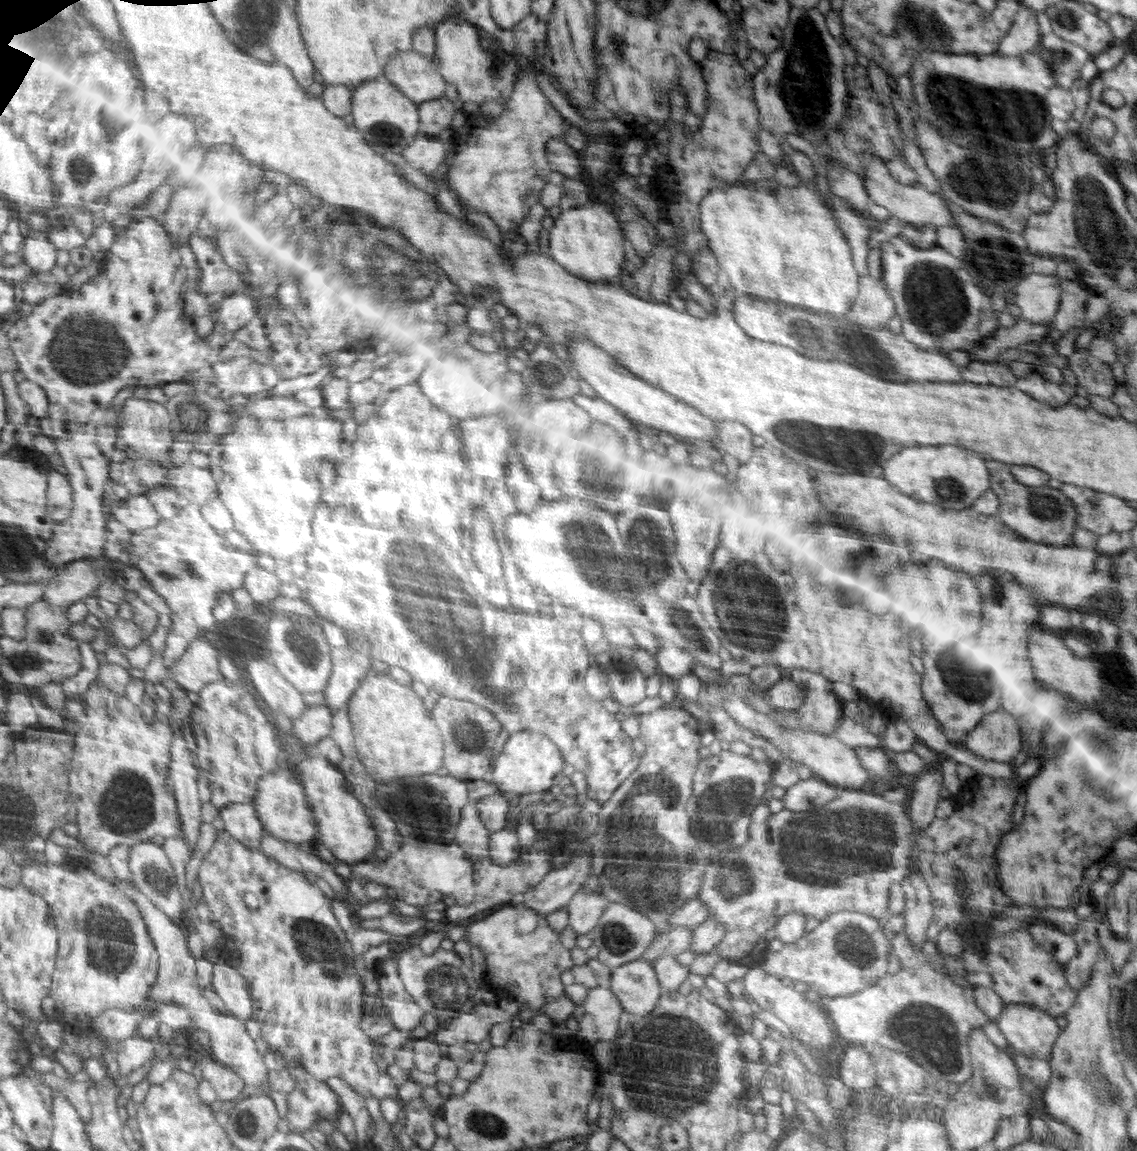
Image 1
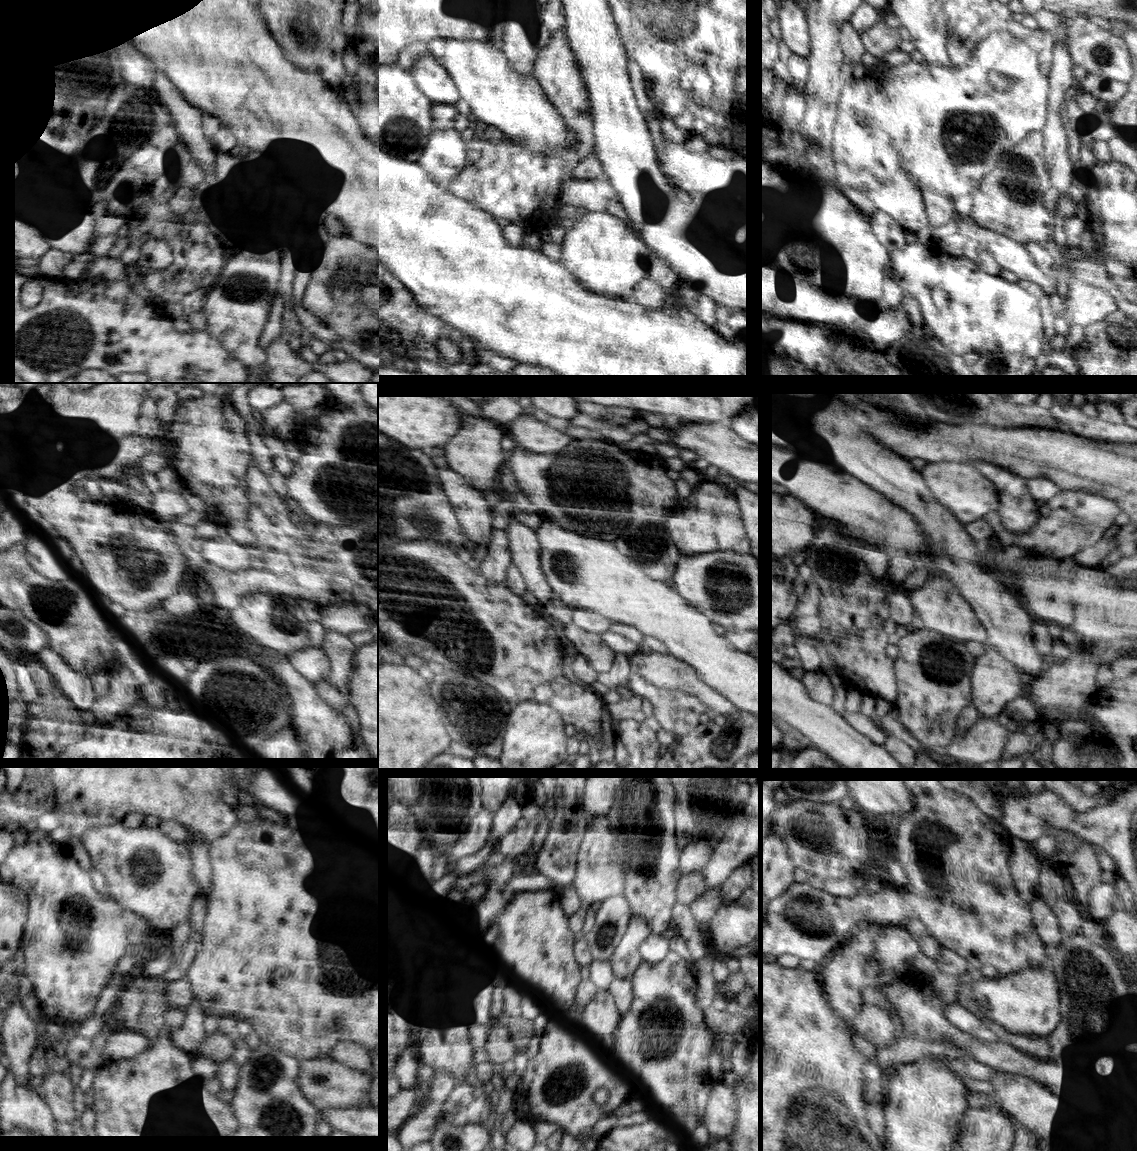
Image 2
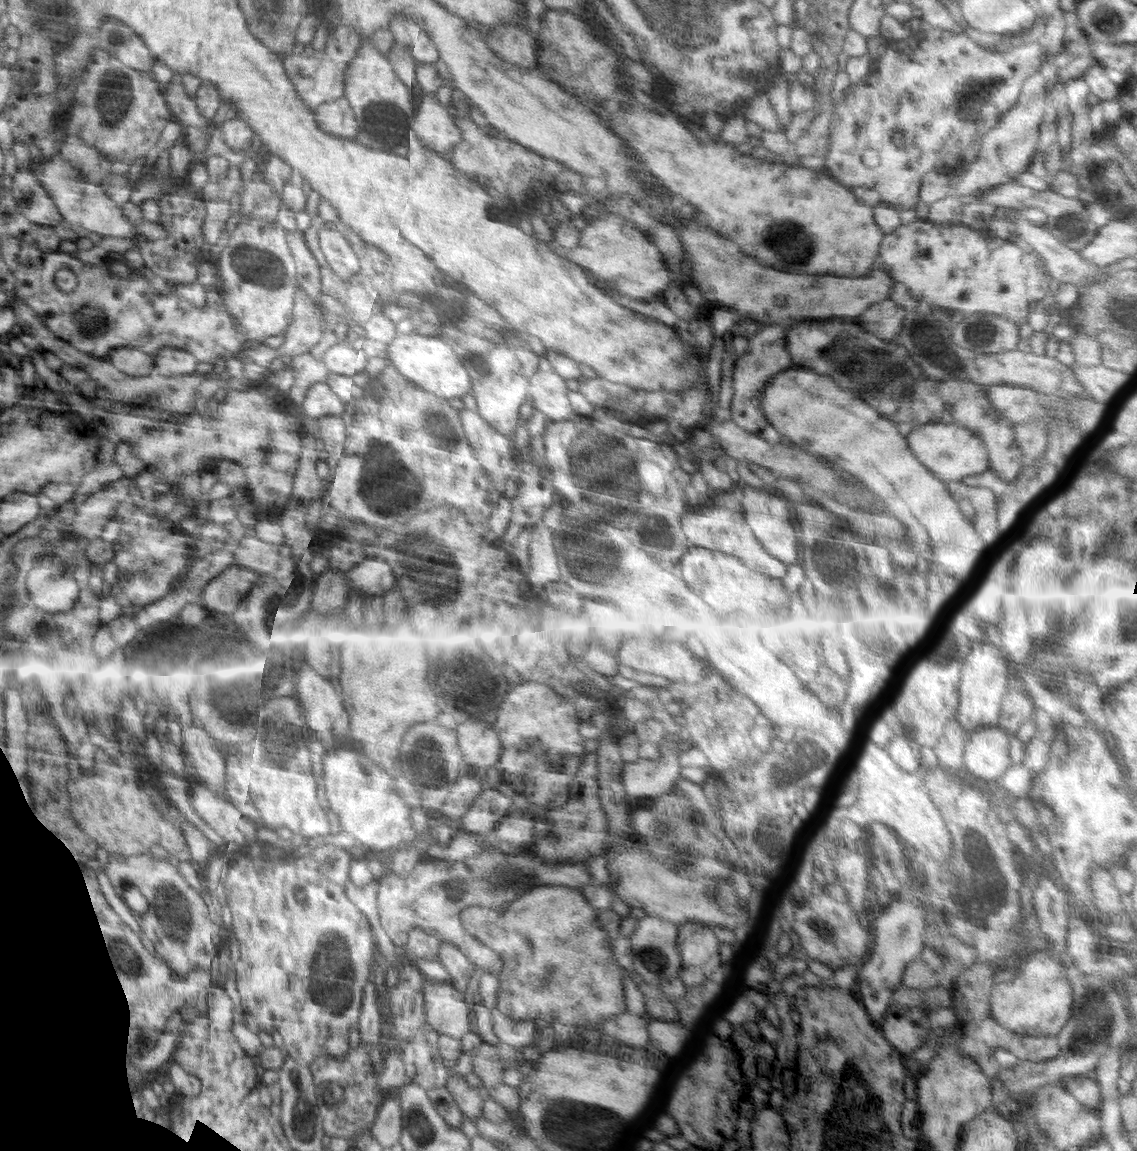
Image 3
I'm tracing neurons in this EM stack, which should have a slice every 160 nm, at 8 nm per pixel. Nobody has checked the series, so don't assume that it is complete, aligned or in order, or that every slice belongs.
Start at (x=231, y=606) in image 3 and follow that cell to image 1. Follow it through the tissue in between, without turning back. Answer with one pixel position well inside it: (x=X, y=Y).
(x=412, y=603)

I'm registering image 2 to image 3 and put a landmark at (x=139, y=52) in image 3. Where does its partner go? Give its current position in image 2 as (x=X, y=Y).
(x=160, y=87)

